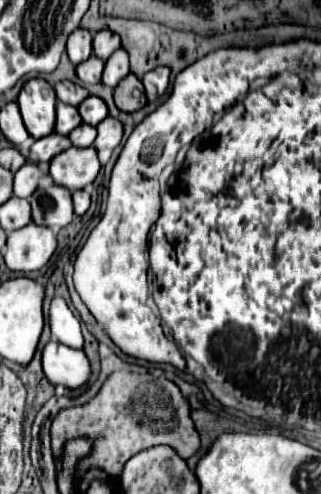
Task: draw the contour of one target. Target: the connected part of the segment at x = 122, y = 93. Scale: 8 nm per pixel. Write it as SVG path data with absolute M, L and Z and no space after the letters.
M132 73L128 77L124 77L124 81L120 81L120 85L114 89L114 101L116 101L116 107L120 111L132 113L132 111L138 111L138 109L142 109L146 105L146 97L142 97L142 99L134 99L132 97L134 89L144 91L142 81L136 75L132 75Z

